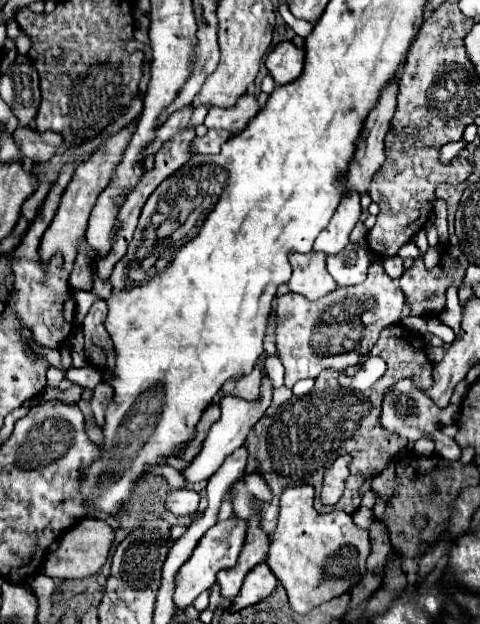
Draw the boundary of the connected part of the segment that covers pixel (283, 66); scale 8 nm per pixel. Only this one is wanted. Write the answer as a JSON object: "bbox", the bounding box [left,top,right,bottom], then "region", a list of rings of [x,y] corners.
{"bbox":[267,41,305,85],"region":[[[283,41],[275,45],[275,49],[267,57],[267,69],[277,85],[287,85],[295,81],[305,63],[305,49],[295,47],[291,41]]]}

